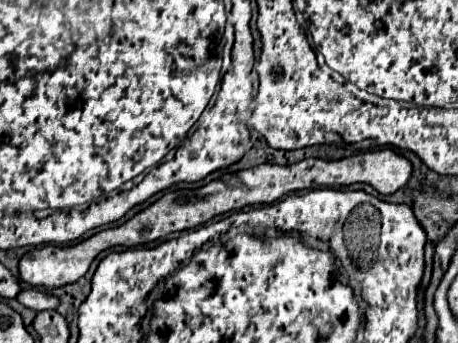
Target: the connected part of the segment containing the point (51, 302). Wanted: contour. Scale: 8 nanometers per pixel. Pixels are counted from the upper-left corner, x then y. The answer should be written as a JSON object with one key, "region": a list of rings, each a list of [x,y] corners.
{"region":[[[27,289],[23,293],[19,293],[17,301],[29,309],[35,311],[45,311],[45,309],[57,309],[59,307],[59,299],[47,291],[37,291],[37,289]]]}

